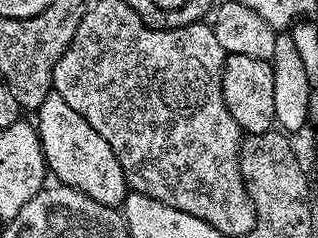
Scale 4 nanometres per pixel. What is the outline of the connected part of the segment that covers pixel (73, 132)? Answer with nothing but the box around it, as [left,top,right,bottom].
[37,91,129,208]

